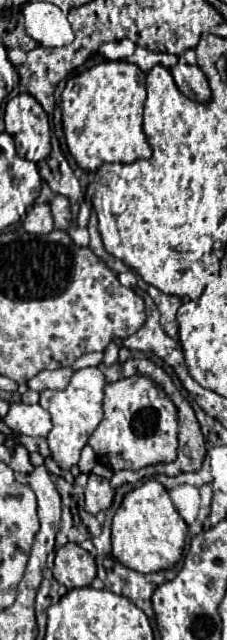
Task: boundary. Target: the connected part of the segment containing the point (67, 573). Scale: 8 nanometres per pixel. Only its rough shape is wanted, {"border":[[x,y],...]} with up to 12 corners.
{"border":[[78,543],[56,551],[54,579],[88,587],[96,563]]}

